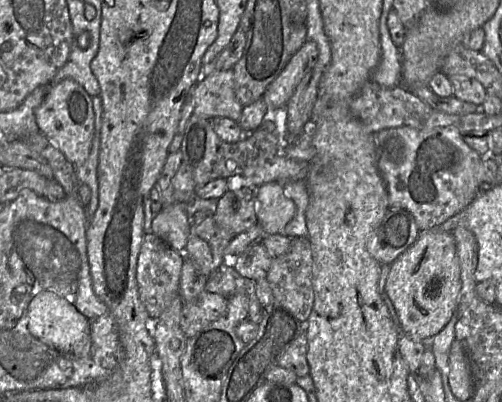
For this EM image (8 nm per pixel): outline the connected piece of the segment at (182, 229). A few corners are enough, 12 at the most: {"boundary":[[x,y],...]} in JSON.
{"boundary":[[186,203],[154,216],[151,232],[178,252],[190,233]]}

